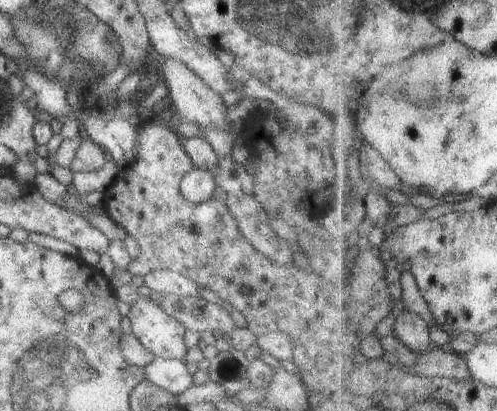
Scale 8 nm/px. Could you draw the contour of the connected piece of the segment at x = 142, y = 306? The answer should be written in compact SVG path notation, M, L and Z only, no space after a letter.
M146 297L131 304L128 316L132 325L131 333L156 358L185 361L188 347L184 334L187 329L176 319L166 315Z

